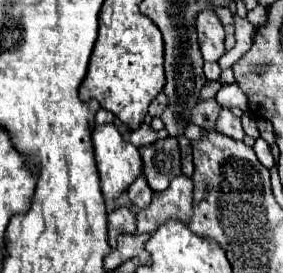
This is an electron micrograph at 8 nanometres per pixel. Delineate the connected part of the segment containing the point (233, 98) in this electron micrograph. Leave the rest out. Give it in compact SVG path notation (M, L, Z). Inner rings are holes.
M237 84L221 88L221 90L217 92L215 100L217 100L217 102L223 106L223 108L237 107L240 108L244 113L249 110L247 96L241 92L241 88L239 88Z

